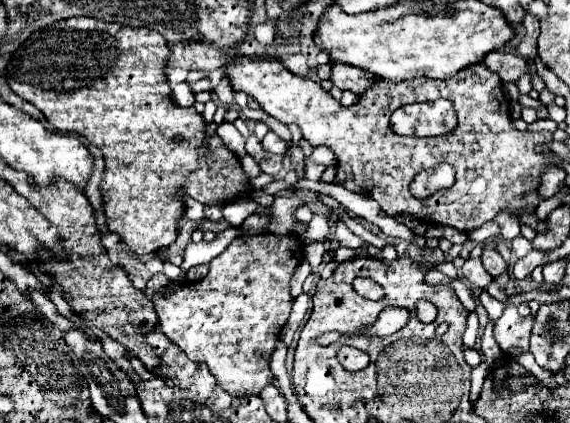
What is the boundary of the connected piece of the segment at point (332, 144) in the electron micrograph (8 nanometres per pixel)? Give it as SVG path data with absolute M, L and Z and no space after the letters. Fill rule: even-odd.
M241 57L239 61L229 61L223 65L223 75L231 81L231 87L235 91L243 91L249 97L257 99L261 109L265 113L269 113L271 117L275 117L281 123L295 123L301 133L303 139L311 143L311 147L319 147L325 145L329 147L335 157L337 157L337 177L335 183L353 191L353 193L361 193L361 195L369 195L373 199L377 199L377 203L381 205L381 209L389 215L395 217L399 213L407 213L413 215L429 225L449 225L455 227L459 231L475 231L477 227L481 227L485 221L491 221L501 209L507 209L511 213L517 213L521 223L531 225L535 231L543 231L547 227L547 221L537 221L535 215L527 215L521 213L527 205L539 205L543 201L541 195L537 195L539 185L541 185L541 177L547 169L547 155L551 153L549 149L543 149L543 153L535 153L535 145L543 145L553 141L553 135L547 131L539 131L539 133L521 133L511 125L511 113L509 113L509 103L503 97L503 87L501 87L501 79L499 75L495 75L493 71L489 71L483 63L479 65L471 65L463 71L459 71L457 75L453 75L451 79L445 79L443 85L419 85L419 79L409 79L403 83L387 83L387 81L379 81L379 85L373 85L371 89L367 89L367 93L359 99L359 103L355 103L353 107L341 107L339 101L335 101L331 97L329 91L321 89L321 85L309 77L297 77L293 75L289 69L283 67L281 61L277 59L259 59L259 57ZM437 99L449 99L455 105L457 117L459 117L459 125L455 129L455 133L447 133L443 137L403 137L397 135L389 129L389 115L409 103L429 103L429 101L437 101ZM439 163L449 163L453 165L455 173L457 173L457 181L451 189L439 191L423 201L411 197L409 193L409 183L411 179L429 167L435 167Z

